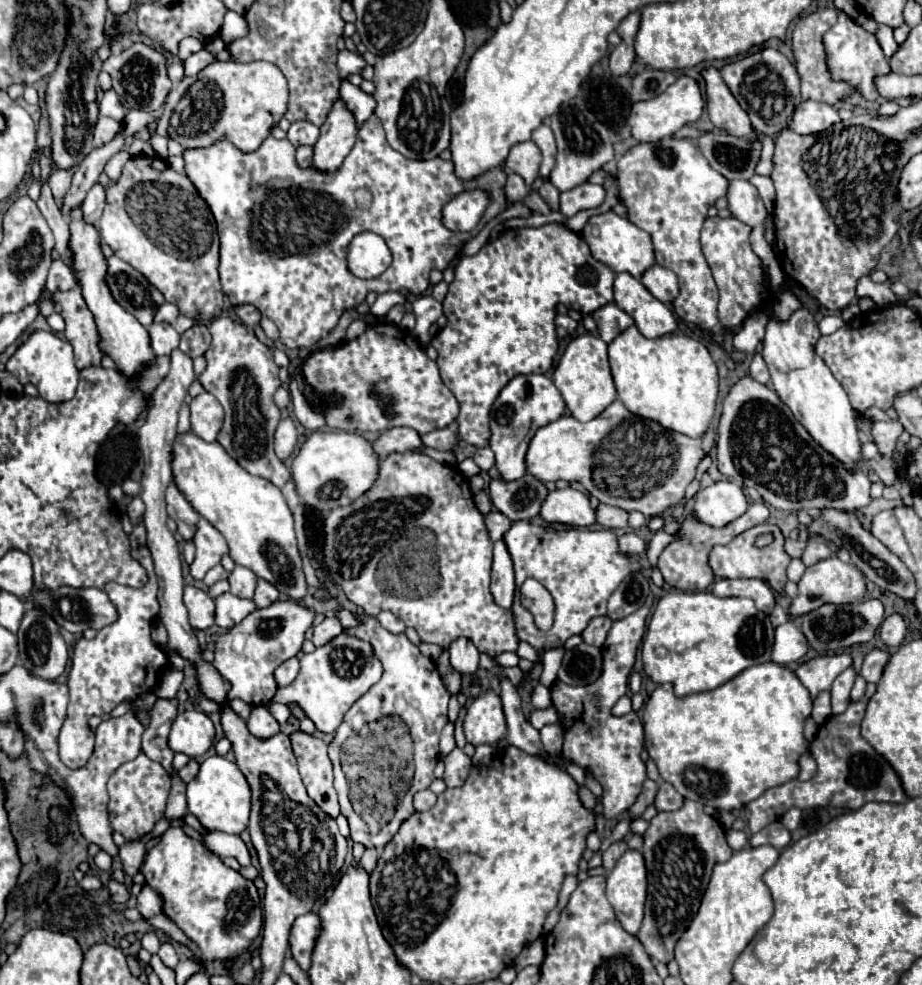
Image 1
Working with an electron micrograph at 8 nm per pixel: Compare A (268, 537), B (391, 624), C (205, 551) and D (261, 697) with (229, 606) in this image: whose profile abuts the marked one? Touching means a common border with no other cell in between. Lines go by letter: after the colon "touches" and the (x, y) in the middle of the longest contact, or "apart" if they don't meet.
A: apart
B: apart
C: apart
D: touches (240, 621)

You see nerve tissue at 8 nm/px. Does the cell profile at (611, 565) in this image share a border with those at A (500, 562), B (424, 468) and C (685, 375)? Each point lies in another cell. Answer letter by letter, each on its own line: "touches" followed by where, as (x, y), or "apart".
A: touches (513, 570)
B: touches (514, 624)
C: apart

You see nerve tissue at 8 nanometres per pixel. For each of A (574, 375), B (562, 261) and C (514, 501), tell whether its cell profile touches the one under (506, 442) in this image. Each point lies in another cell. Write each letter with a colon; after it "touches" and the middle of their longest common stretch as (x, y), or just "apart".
A: touches (558, 390)
B: touches (498, 395)
C: touches (514, 479)

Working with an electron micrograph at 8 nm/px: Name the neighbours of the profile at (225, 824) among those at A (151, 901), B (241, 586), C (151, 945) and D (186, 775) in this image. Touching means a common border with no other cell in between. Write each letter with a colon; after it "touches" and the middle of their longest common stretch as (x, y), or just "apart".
A: apart
B: apart
C: apart
D: touches (196, 773)

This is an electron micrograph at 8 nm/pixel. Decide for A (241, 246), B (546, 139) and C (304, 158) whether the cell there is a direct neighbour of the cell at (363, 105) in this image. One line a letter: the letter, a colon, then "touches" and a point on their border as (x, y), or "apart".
A: touches (366, 119)
B: apart
C: apart

